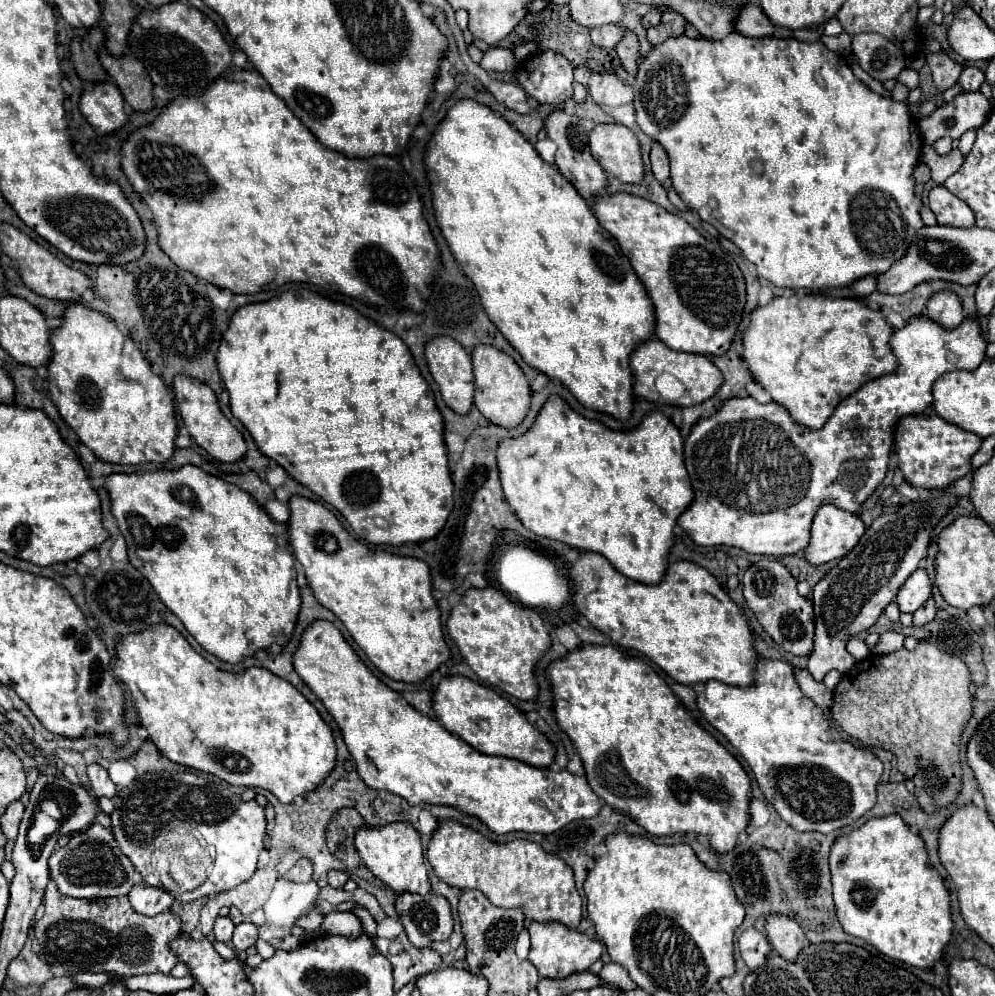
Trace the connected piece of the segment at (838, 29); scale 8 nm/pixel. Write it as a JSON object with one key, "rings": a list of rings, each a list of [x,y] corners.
{"rings":[[[836,17],[828,19],[828,21],[822,23],[818,29],[822,31],[822,35],[838,36],[838,33],[842,33],[842,25],[840,25],[840,21],[838,21]]]}

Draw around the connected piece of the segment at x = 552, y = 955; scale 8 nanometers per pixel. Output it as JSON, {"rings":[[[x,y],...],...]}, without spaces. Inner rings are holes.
{"rings":[[[530,921],[528,923],[528,933],[530,933],[530,953],[528,953],[528,961],[538,969],[540,977],[552,977],[552,979],[564,979],[572,973],[578,971],[586,971],[594,961],[600,959],[602,953],[602,943],[598,943],[596,939],[588,939],[584,933],[578,933],[576,929],[564,927],[562,923],[536,923]]]}

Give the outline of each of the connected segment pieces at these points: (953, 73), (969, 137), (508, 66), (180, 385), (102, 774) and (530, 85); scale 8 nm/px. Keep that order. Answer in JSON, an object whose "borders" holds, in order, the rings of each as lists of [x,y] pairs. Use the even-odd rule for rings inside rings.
{"borders":[[[[927,54],[926,63],[929,68],[932,69],[934,85],[936,85],[942,93],[958,83],[958,77],[960,77],[962,65],[958,65],[956,61],[952,61],[947,54]],[[942,59],[944,59],[944,61],[942,61]]],[[[972,129],[964,133],[963,136],[961,136],[959,149],[964,155],[967,155],[971,151],[976,139],[976,135],[977,129]]],[[[490,47],[480,65],[486,69],[486,71],[502,71],[502,73],[512,73],[516,69],[516,61],[514,61],[514,55],[510,49],[506,47]]],[[[176,375],[174,383],[172,383],[172,391],[174,391],[174,401],[176,401],[176,409],[178,415],[182,417],[184,427],[188,429],[190,437],[214,459],[224,461],[224,463],[234,463],[238,459],[244,457],[246,453],[246,443],[240,435],[240,431],[222,415],[216,395],[214,391],[200,383],[198,379],[192,379],[188,375]]],[[[88,765],[88,777],[90,777],[92,793],[96,797],[114,797],[116,785],[110,781],[108,771],[102,765]]],[[[548,49],[520,63],[516,79],[538,103],[560,105],[572,97],[572,71],[564,55]]]]}

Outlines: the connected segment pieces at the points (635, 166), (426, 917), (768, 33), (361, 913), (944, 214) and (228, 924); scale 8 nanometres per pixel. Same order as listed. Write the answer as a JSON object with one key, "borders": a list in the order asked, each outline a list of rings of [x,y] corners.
{"borders":[[[[618,123],[594,125],[588,145],[592,149],[592,157],[608,175],[624,183],[638,183],[642,179],[644,165],[640,145],[628,127]]],[[[400,893],[396,895],[396,903],[394,909],[404,925],[404,931],[408,935],[408,941],[422,949],[428,947],[434,941],[444,941],[450,937],[452,933],[452,913],[450,913],[450,903],[446,899],[442,899],[442,895],[436,893],[426,893],[426,897],[418,895],[418,893]]],[[[756,3],[754,7],[748,7],[744,15],[740,15],[740,23],[736,25],[736,31],[748,37],[772,37],[776,31],[776,25],[766,17],[766,13]]],[[[356,907],[356,909],[354,909],[354,915],[358,915],[358,917],[360,917],[360,921],[362,921],[362,927],[364,927],[366,935],[374,937],[374,935],[376,935],[376,921],[374,921],[374,917],[372,917],[364,907]]],[[[936,185],[928,193],[928,207],[936,215],[936,221],[940,225],[952,225],[952,227],[972,227],[974,225],[974,213],[970,207],[952,195],[944,185]]],[[[218,917],[214,923],[214,937],[216,941],[228,943],[232,939],[232,931],[234,931],[234,923],[228,917]]]]}

